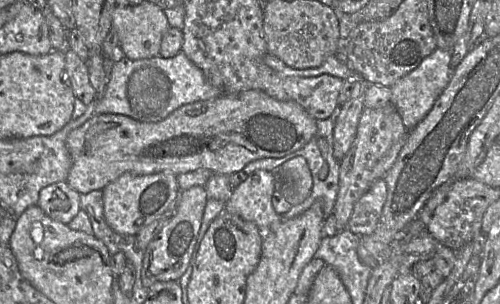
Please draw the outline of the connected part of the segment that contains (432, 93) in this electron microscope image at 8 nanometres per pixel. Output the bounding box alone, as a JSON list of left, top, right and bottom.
[390,47,453,132]

